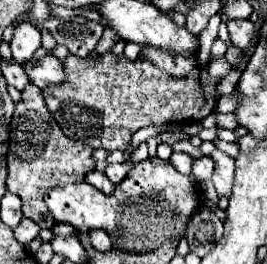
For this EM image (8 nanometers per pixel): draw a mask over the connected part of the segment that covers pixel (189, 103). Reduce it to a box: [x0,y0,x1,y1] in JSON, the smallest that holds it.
[43,52,219,152]

